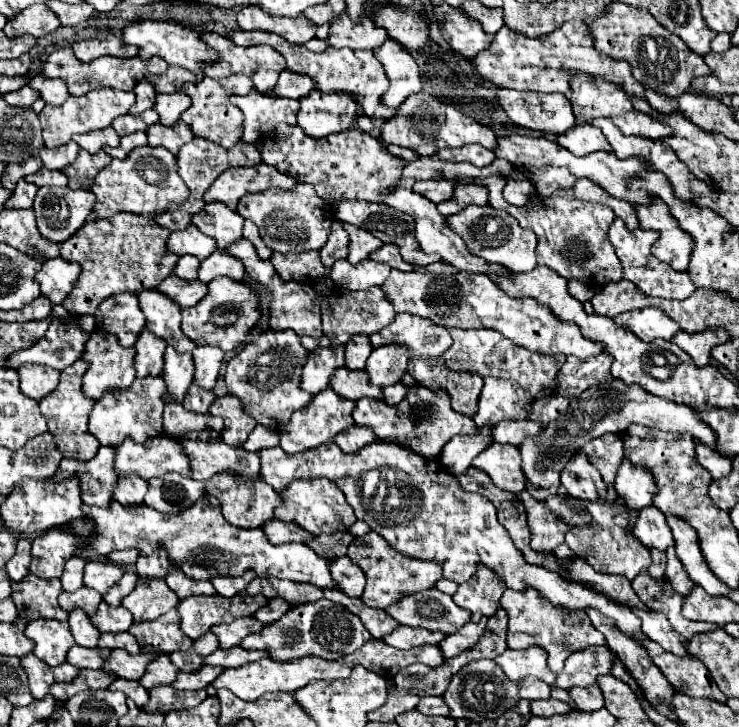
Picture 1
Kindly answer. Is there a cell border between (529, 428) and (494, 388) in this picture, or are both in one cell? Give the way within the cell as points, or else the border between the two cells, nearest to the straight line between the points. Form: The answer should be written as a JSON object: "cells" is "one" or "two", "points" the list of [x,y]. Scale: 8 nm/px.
{"cells":"two","points":[[492,427],[496,426],[499,422],[505,420],[519,421],[529,419]]}

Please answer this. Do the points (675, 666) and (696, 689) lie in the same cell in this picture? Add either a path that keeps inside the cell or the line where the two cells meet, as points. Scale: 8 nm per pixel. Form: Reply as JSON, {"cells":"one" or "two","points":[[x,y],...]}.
{"cells":"one","points":[[686,678]]}

